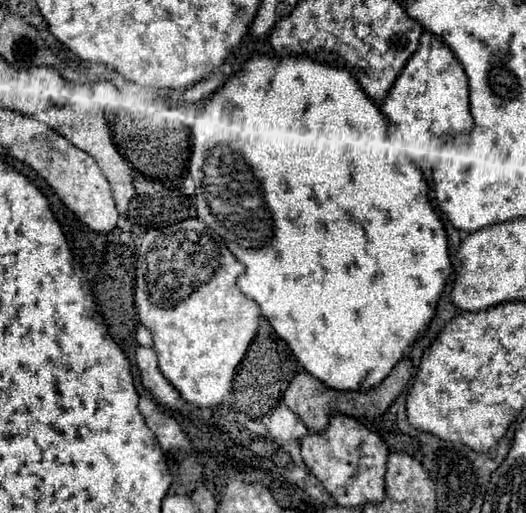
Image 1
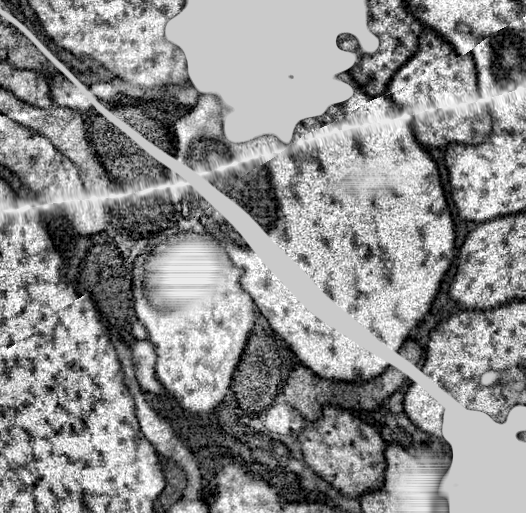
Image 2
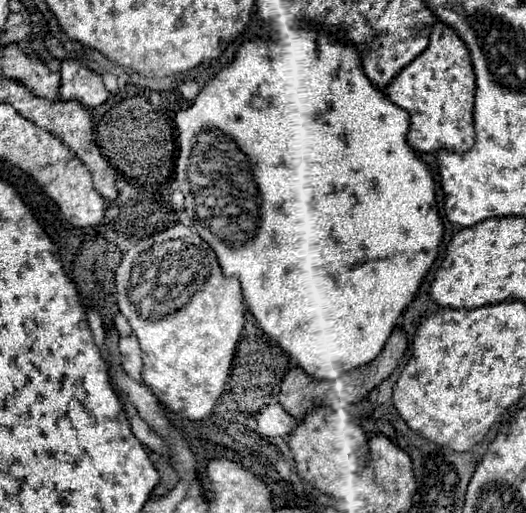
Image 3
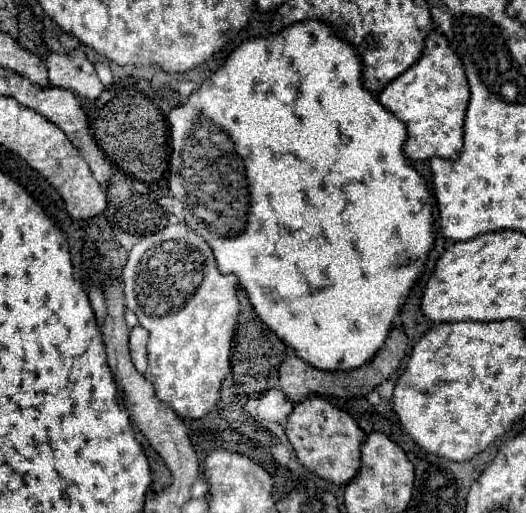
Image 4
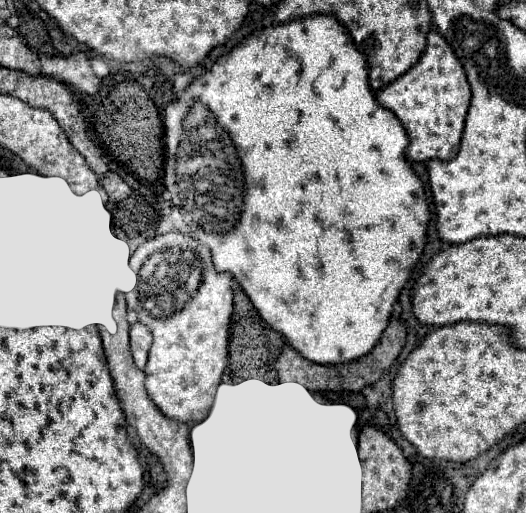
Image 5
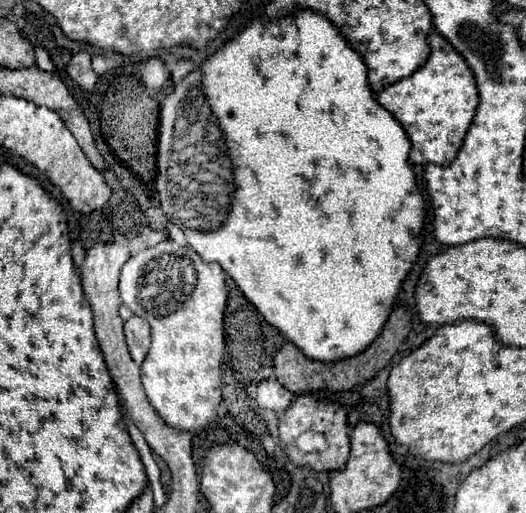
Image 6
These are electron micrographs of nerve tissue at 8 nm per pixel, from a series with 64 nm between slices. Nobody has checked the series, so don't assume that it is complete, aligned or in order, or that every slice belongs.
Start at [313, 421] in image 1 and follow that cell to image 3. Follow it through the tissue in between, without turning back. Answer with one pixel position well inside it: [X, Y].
[299, 395]

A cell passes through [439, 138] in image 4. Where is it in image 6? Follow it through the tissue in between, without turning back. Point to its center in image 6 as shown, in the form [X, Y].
[437, 105]

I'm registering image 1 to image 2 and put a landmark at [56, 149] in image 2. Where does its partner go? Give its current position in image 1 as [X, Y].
[72, 143]

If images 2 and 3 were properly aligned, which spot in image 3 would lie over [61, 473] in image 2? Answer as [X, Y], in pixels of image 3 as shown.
[50, 477]

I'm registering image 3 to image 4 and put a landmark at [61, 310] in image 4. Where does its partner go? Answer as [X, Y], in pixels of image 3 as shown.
[50, 306]

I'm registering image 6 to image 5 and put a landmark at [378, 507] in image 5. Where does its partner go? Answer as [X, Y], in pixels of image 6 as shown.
[369, 508]

